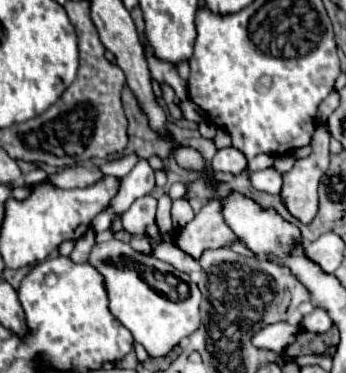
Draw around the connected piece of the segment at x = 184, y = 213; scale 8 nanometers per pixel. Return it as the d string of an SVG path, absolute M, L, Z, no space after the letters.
M174 200L172 204L172 224L174 224L174 230L176 226L182 228L186 226L186 222L190 222L194 218L194 212L190 208L190 204L186 200Z

